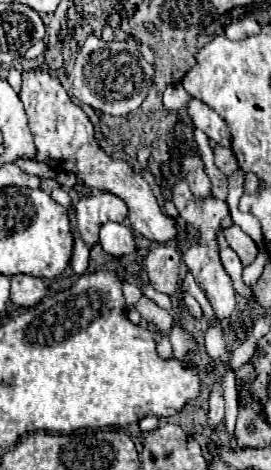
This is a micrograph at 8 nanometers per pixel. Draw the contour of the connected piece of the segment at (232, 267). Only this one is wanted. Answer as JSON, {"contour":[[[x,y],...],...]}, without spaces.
{"contour":[[[220,241],[220,261],[222,261],[226,273],[230,275],[236,293],[242,295],[242,297],[250,297],[252,293],[248,291],[248,287],[246,287],[244,281],[242,281],[242,263],[240,263],[238,255],[226,245],[226,241]]]}

